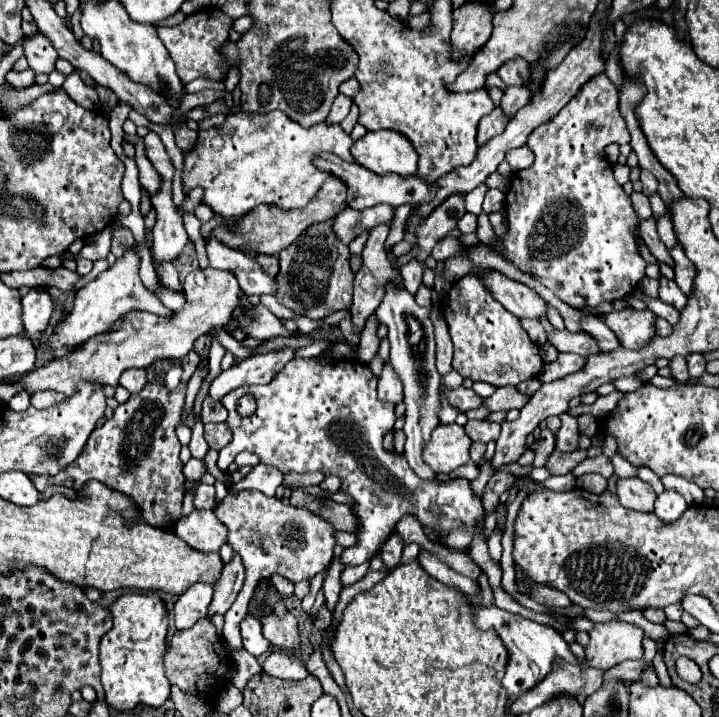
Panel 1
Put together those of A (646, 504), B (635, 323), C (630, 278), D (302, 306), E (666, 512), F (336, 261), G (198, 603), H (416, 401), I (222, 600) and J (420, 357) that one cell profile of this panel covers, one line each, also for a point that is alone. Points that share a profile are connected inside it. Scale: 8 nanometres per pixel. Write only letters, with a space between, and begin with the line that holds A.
A
B
C
D F
E
G
H J
I

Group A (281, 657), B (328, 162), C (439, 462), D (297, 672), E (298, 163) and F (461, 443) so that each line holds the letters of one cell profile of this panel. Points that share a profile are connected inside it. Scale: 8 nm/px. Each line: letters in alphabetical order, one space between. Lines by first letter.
A D
B
C F
E

